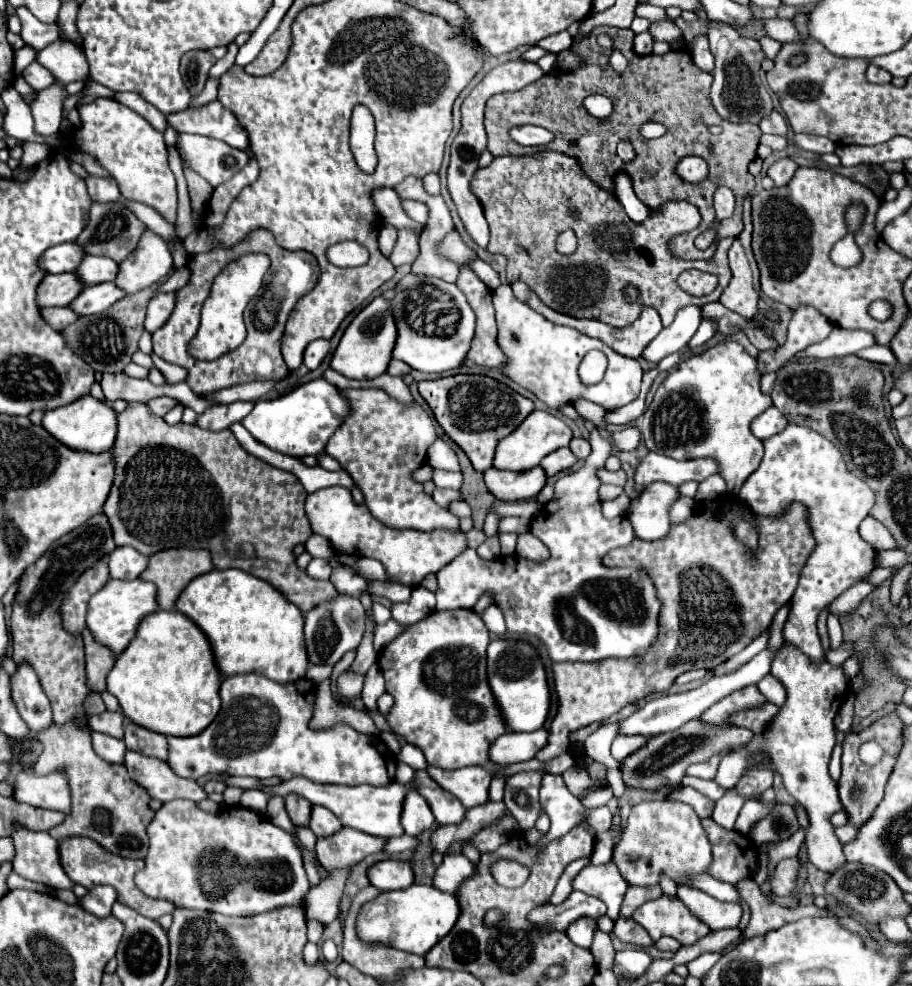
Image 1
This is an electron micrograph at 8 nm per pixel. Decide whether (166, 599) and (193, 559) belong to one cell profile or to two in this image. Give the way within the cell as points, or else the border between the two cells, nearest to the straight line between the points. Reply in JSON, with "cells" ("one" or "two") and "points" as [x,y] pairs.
{"cells":"one","points":[[173,574]]}

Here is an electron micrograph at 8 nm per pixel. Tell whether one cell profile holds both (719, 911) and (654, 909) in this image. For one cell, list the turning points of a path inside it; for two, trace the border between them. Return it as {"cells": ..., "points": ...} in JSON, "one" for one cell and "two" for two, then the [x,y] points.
{"cells":"two","points":[[676,897],[679,897],[701,920],[703,920],[703,922],[706,922],[712,928],[712,931]]}

